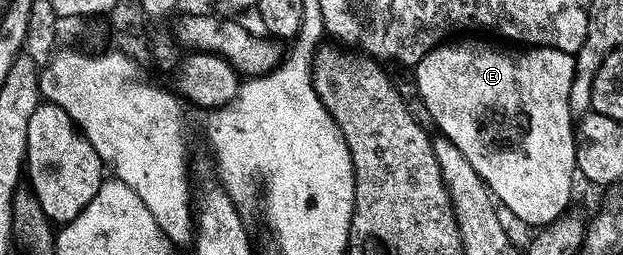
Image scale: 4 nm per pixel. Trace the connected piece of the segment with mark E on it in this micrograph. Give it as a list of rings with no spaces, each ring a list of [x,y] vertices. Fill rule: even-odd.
[[[461,40],[458,44],[449,44],[453,42],[445,42],[440,46],[433,48],[426,54],[426,56],[422,56],[420,62],[415,66],[415,81],[417,83],[418,92],[421,95],[421,101],[425,104],[425,111],[427,113],[428,118],[434,120],[437,123],[437,132],[440,135],[446,136],[451,142],[455,142],[455,146],[459,146],[459,150],[463,150],[463,154],[467,158],[467,162],[471,162],[471,166],[475,166],[475,170],[479,174],[479,178],[483,178],[483,182],[489,188],[489,191],[493,193],[494,197],[500,198],[499,204],[502,209],[506,213],[510,212],[513,216],[518,216],[519,219],[522,220],[525,224],[537,224],[536,226],[546,226],[552,223],[553,220],[559,219],[561,216],[566,215],[569,202],[571,203],[571,199],[573,198],[572,188],[571,188],[571,174],[572,171],[577,168],[577,142],[575,139],[575,113],[569,109],[569,91],[571,90],[571,86],[573,85],[573,74],[575,71],[575,60],[570,53],[560,52],[559,50],[555,50],[554,48],[535,48],[532,46],[526,47],[524,50],[513,50],[517,52],[504,52],[501,48],[492,48],[489,44],[480,44],[477,40]]]

